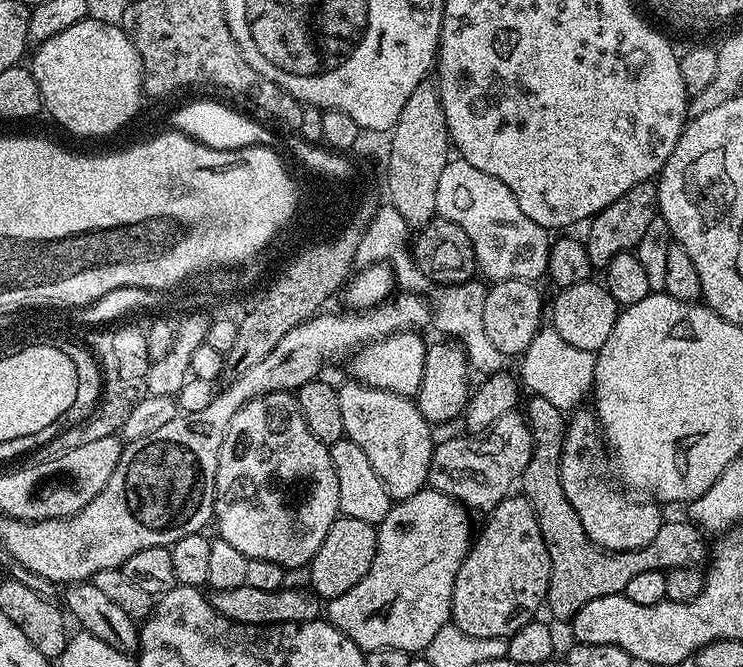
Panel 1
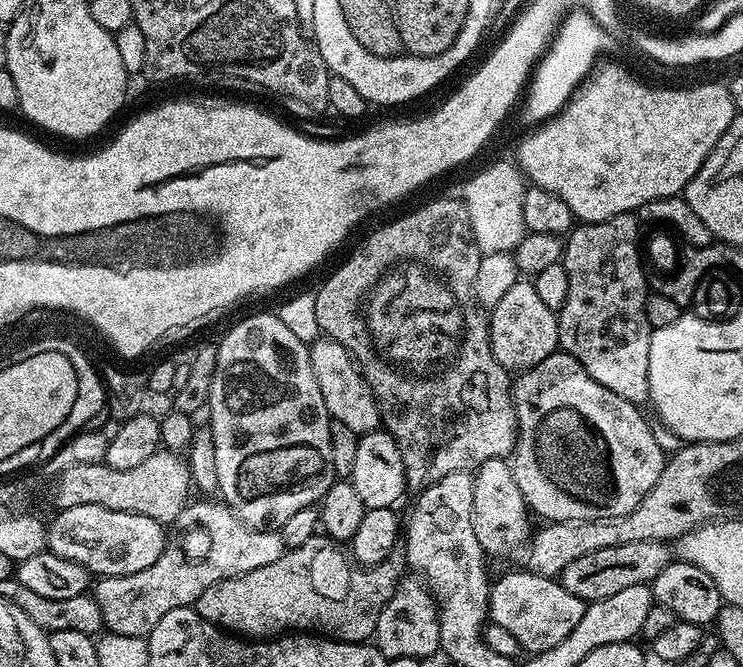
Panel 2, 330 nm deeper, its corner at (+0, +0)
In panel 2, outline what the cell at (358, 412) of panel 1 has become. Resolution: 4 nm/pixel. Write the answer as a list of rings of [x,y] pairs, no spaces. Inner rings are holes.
[[[327,338],[312,341],[308,353],[310,366],[314,366],[314,378],[318,378],[318,390],[322,390],[322,402],[326,402],[328,415],[357,434],[377,431],[382,424],[380,407],[356,361],[353,360],[352,353],[346,351],[338,342]]]

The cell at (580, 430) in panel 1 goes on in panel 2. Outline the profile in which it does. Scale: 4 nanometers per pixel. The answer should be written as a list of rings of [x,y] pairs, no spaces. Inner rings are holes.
[[[557,350],[538,362],[532,368],[525,368],[515,377],[512,385],[512,405],[516,407],[516,448],[510,457],[514,482],[518,482],[518,490],[522,490],[522,498],[528,503],[529,509],[541,516],[541,521],[555,522],[557,520],[613,520],[630,514],[654,490],[654,482],[662,478],[662,470],[666,463],[666,452],[660,449],[648,420],[643,416],[637,405],[631,404],[626,398],[618,398],[614,390],[606,390],[580,365],[569,352]]]

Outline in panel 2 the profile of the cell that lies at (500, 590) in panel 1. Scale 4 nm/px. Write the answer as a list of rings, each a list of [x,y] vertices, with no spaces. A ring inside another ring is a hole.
[[[507,459],[488,460],[475,469],[472,510],[474,535],[489,557],[508,556],[529,543],[534,524],[528,521],[528,516],[528,503],[522,498],[522,490],[518,490],[518,482],[514,482],[512,465]]]

